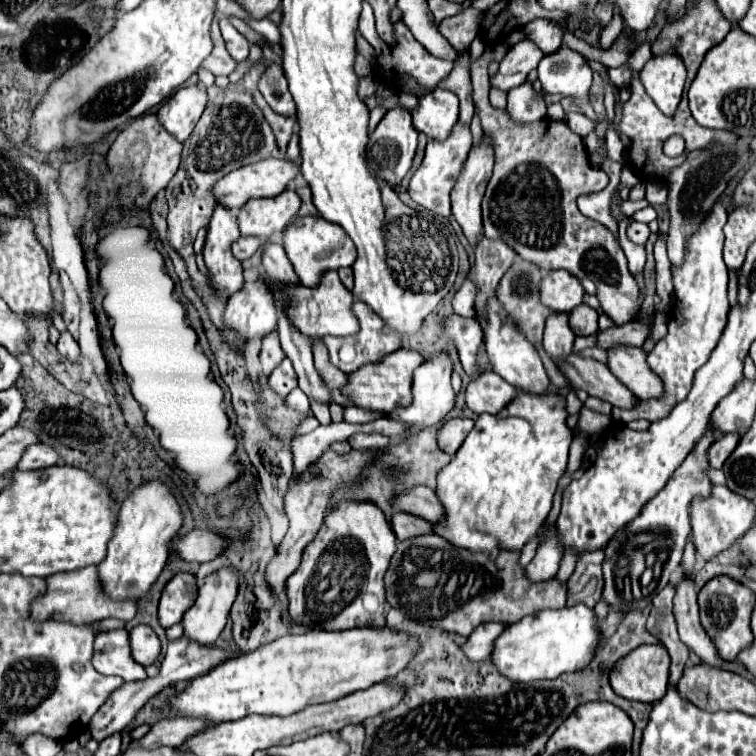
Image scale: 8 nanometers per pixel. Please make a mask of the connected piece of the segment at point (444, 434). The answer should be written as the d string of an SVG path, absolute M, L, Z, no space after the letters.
M450 419L438 431L438 445L440 445L440 449L444 453L448 453L448 455L454 455L460 449L462 441L472 431L472 427L474 427L472 419Z

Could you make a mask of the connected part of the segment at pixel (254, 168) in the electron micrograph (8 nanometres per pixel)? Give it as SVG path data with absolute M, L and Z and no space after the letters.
M264 159L246 167L240 167L228 175L224 175L214 187L212 187L212 197L216 199L218 205L224 205L226 209L240 209L248 199L252 197L274 197L276 193L284 191L288 181L298 175L300 167L288 159Z

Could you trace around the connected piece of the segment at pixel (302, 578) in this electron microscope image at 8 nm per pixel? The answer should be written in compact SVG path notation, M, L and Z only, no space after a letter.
M338 501L324 517L316 537L306 545L300 567L286 581L292 619L324 631L384 625L390 605L384 597L382 577L394 551L396 535L372 501Z

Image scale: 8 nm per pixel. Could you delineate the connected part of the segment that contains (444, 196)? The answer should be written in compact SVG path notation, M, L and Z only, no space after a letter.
M456 123L456 127L452 129L452 135L446 141L430 139L426 145L424 161L410 179L410 187L408 187L410 197L424 209L428 209L436 215L442 215L442 217L450 217L450 193L452 193L456 181L460 179L460 169L464 167L464 161L466 161L470 149L472 149L470 129L460 123Z

